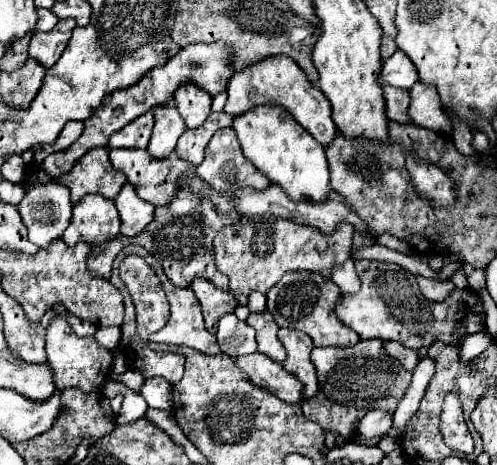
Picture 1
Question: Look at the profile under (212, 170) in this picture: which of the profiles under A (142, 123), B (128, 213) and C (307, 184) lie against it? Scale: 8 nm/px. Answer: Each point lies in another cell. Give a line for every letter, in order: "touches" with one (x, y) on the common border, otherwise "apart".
A: apart
B: apart
C: touches (247, 158)

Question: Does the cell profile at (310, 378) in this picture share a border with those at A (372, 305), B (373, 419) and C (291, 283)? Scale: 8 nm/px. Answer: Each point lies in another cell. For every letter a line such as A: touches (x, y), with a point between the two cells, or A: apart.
A: apart
B: apart
C: touches (301, 331)

